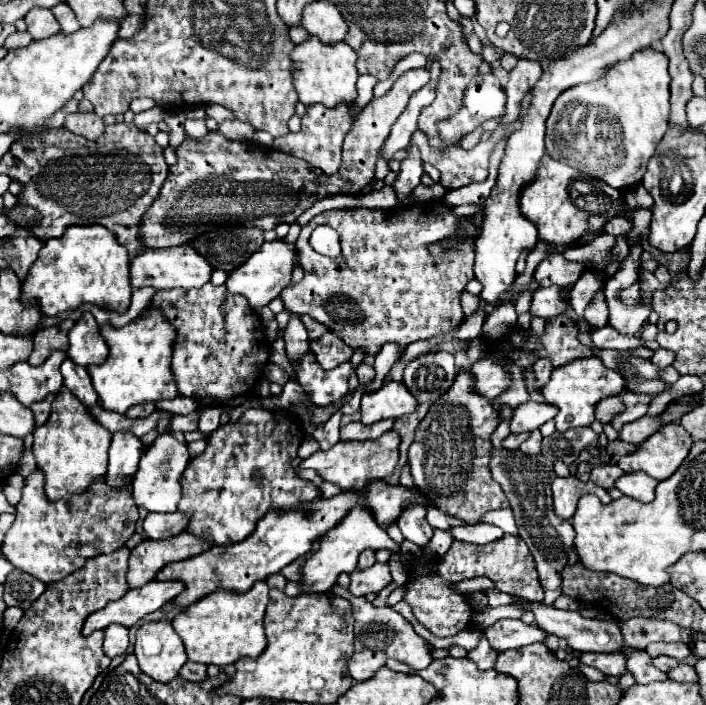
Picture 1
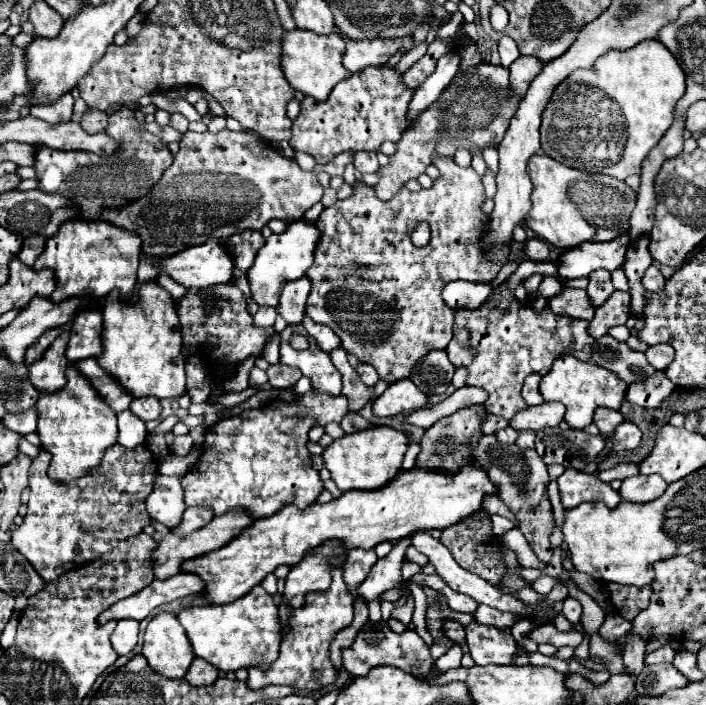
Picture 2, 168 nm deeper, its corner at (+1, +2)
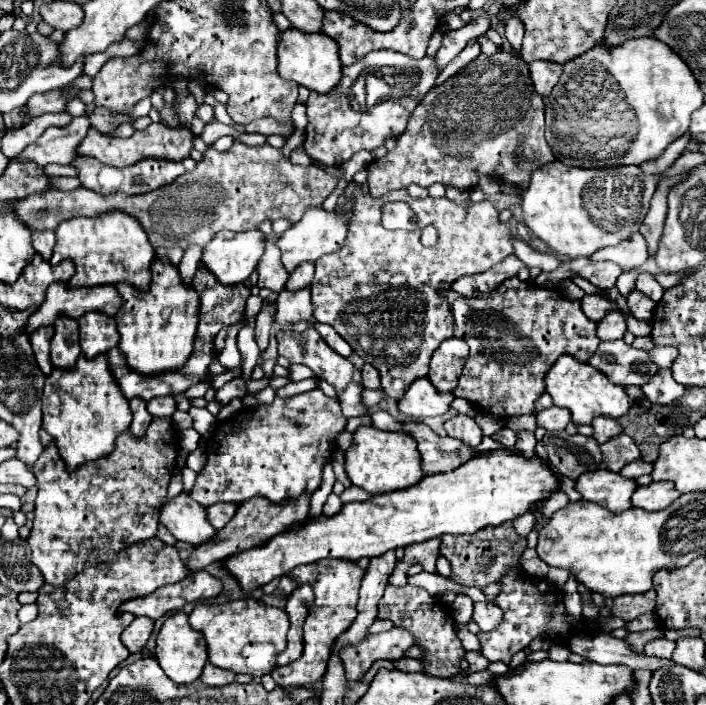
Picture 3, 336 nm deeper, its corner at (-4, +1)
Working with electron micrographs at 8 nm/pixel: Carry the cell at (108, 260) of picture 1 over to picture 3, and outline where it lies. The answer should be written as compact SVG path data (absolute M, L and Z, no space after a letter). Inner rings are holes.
M104 212L96 218L70 218L62 222L56 228L56 246L50 262L70 258L76 264L76 274L68 282L70 288L118 284L120 280L126 280L146 292L152 280L150 264L154 254L156 252L138 220L126 212Z

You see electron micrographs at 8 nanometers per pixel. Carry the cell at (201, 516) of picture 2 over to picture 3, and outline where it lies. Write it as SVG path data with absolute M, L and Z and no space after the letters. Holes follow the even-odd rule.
M214 504L208 508L208 520L212 522L212 526L216 530L220 530L234 516L234 508L238 508L238 506L236 504Z

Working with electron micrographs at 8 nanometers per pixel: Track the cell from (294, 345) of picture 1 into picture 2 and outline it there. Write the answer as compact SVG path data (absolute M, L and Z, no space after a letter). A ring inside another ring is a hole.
M307 277L285 283L277 311L289 325L299 325L305 317L305 299L309 295L309 289L311 283Z

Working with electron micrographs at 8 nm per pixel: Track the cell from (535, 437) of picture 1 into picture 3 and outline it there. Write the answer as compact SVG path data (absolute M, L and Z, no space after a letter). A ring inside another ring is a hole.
M518 432L518 440L516 440L516 450L522 452L524 456L534 456L536 450L536 438L534 438L534 432Z

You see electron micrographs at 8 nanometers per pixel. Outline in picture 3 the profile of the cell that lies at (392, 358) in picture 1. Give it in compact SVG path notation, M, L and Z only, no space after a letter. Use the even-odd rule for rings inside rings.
M322 390L304 392L292 398L276 396L272 404L258 404L254 408L240 410L232 420L218 422L214 434L208 440L208 460L198 474L190 496L204 508L216 502L242 504L254 496L264 496L272 502L286 498L298 498L304 492L314 492L322 482L322 468L336 448L336 436L344 430L346 416L342 416L340 404L328 398Z

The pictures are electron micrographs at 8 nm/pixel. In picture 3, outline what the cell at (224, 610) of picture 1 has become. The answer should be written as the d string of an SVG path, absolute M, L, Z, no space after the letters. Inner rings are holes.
M254 598L232 600L226 604L198 604L190 614L190 624L204 634L212 664L254 678L270 674L276 668L276 656L286 648L286 632L290 628L284 610L268 604L264 606Z

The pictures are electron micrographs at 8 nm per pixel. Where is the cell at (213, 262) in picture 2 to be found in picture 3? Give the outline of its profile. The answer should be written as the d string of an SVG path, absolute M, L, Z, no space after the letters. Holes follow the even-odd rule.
M222 230L204 248L202 264L208 266L208 270L214 272L222 284L240 284L254 272L258 260L264 254L264 244L266 236L260 230Z

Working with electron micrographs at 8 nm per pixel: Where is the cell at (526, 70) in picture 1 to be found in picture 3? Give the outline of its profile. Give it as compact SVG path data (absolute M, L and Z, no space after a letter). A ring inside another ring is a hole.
M532 62L530 64L530 74L532 74L532 82L534 82L534 88L540 96L548 96L554 88L554 84L558 82L560 78L560 72L562 72L562 66L560 64L554 64L554 62Z

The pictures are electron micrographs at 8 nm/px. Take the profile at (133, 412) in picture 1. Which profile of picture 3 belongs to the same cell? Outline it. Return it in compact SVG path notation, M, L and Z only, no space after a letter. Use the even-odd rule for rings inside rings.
M162 396L162 398L154 398L148 402L148 412L152 416L162 416L168 418L176 412L176 400L174 396Z

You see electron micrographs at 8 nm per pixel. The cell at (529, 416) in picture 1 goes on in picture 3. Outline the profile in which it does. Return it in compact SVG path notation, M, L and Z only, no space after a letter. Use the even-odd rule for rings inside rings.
M552 406L548 410L542 410L536 414L536 422L538 426L544 426L546 430L564 430L570 422L570 412L566 412L566 408L558 408Z

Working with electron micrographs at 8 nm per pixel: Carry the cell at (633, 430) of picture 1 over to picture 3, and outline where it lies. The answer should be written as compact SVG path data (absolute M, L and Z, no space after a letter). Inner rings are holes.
M620 434L614 440L608 440L606 444L602 444L600 452L602 452L602 460L612 472L620 472L626 464L640 458L636 442L626 434Z

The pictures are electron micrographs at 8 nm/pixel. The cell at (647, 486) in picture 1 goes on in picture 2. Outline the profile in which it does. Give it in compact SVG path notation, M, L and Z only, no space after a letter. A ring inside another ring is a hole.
M635 475L629 479L623 479L619 495L625 501L633 503L647 503L657 499L667 489L667 483L659 475Z

